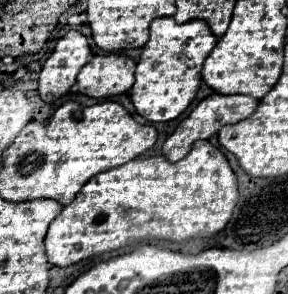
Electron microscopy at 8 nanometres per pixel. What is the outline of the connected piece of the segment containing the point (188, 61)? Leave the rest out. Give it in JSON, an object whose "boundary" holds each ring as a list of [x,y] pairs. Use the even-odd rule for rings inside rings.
{"boundary":[[[172,16],[156,18],[150,24],[150,40],[142,48],[136,68],[136,82],[130,88],[130,98],[136,112],[148,122],[168,122],[178,118],[196,98],[202,80],[202,64],[214,46],[216,36],[202,20],[178,24]]]}

